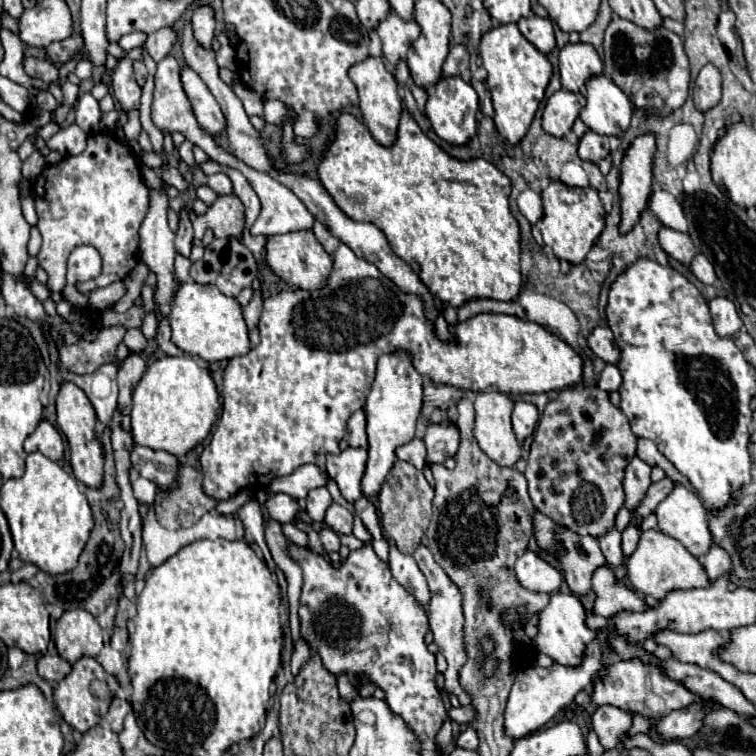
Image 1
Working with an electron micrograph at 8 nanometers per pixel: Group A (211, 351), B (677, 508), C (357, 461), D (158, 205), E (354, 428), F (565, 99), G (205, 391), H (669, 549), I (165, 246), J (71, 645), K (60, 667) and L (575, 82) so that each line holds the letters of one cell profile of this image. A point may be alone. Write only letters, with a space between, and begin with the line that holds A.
A
B
C
D I
E
F
G
H
J
K
L

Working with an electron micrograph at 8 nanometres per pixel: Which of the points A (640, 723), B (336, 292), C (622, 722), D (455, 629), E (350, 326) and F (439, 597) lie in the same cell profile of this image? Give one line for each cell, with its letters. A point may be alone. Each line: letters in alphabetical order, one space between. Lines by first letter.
A
B E
C
D F

